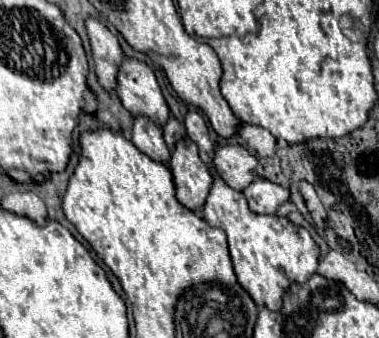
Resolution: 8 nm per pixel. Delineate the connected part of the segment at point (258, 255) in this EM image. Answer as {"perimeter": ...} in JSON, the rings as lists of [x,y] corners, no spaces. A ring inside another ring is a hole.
{"perimeter":[[[190,111],[184,117],[184,125],[186,125],[188,137],[198,145],[200,159],[210,169],[212,179],[214,179],[214,185],[212,185],[212,189],[206,197],[204,209],[202,209],[202,217],[212,227],[220,227],[226,231],[238,283],[250,293],[254,303],[258,307],[268,307],[272,311],[278,311],[282,307],[282,295],[288,291],[288,287],[292,283],[306,283],[308,277],[312,277],[316,273],[320,249],[316,247],[312,235],[304,227],[290,223],[286,217],[258,215],[258,213],[250,211],[242,191],[230,189],[220,179],[220,175],[216,173],[216,167],[214,167],[214,161],[212,161],[216,145],[210,141],[208,127],[206,127],[206,121],[202,119],[202,115],[198,115],[196,111]]]}

